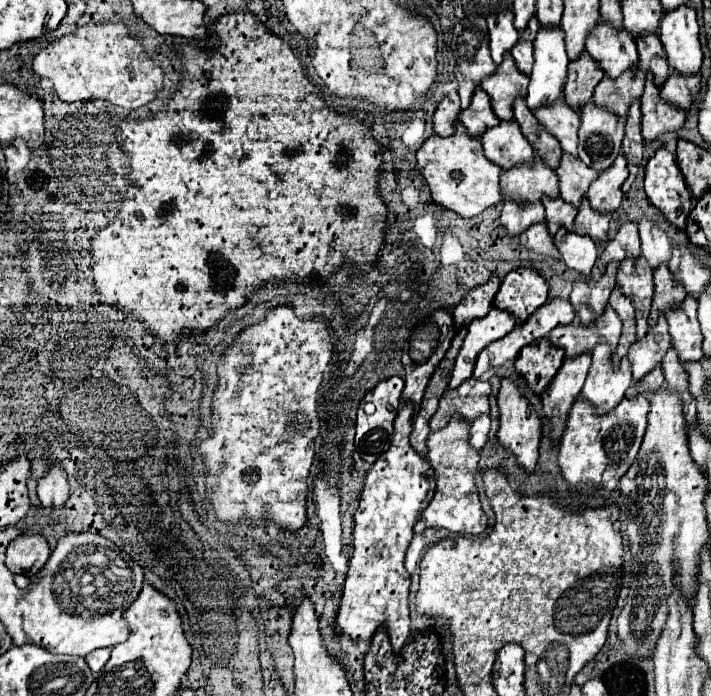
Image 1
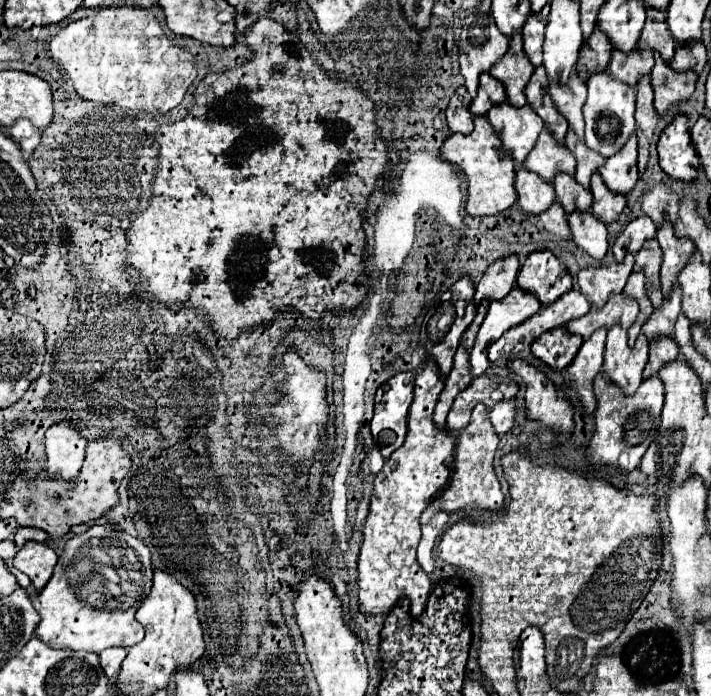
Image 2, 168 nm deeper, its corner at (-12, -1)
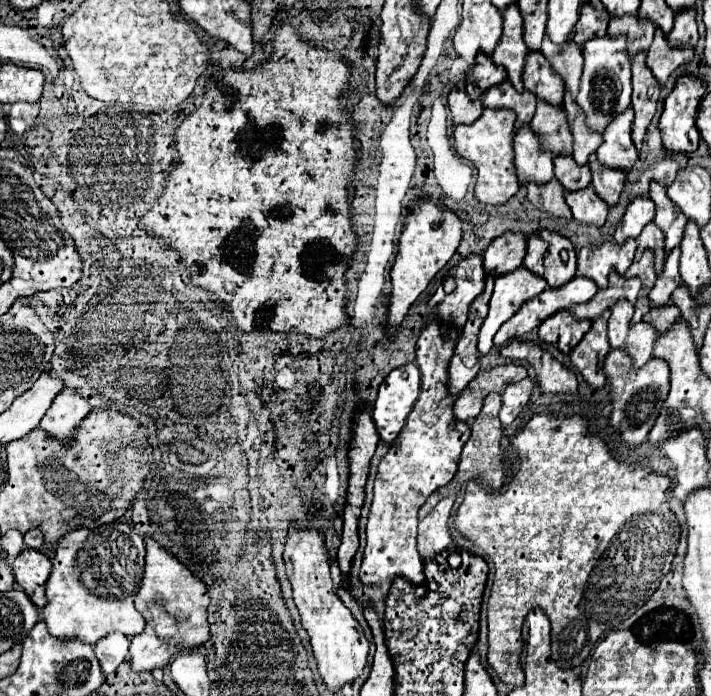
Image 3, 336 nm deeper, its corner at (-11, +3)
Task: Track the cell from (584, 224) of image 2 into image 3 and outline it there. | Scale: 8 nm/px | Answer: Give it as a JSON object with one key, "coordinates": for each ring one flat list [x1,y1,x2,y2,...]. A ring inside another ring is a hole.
{"coordinates":[[591,187,581,189,581,191,567,193,567,195,565,195,565,201,567,201,567,205,571,207,573,219,575,219,577,223,601,227,601,225,605,223,605,219,607,219,609,205,603,203,603,201,595,195,595,191,593,191]]}

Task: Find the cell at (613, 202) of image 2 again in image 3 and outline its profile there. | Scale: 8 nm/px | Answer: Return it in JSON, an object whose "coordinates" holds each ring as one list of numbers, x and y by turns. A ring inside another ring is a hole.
{"coordinates":[[595,155,589,157,589,169,593,175,591,187,595,189,595,193,609,205,617,205,619,195,623,191,623,181,625,181,625,173,623,171,615,171,609,167,603,167]]}

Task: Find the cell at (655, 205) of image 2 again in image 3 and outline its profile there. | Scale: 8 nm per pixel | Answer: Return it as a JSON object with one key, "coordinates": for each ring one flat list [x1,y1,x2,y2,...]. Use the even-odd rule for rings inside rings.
{"coordinates":[[663,159,663,161,657,161,657,163,649,165,649,167,641,173,641,177,639,177,639,181,637,181,637,185,639,185,639,195,641,195,641,197,649,197,649,183,651,183,651,181,657,181,659,185,669,187,671,181,675,181,677,169,679,169,679,165,677,165,673,159]]}

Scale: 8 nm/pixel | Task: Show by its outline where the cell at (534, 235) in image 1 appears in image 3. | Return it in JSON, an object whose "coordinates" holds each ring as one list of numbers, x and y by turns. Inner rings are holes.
{"coordinates":[[551,179,547,185,541,185,541,205,539,209,561,219,571,219,571,209,565,205,565,191,557,179]]}

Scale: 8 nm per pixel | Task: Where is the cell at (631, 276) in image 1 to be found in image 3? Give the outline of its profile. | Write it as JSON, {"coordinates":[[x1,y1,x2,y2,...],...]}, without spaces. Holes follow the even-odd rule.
{"coordinates":[[649,223,643,233,636,239,637,250,635,252,634,261,638,261,645,249,651,249,655,253,655,271,657,275,663,271,663,261,665,261,665,247,663,247,663,231,655,225]]}

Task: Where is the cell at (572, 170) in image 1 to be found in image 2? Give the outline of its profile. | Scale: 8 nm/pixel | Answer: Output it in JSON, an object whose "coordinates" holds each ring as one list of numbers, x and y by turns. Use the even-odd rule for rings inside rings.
{"coordinates":[[568,129,568,133,566,133,566,147,576,155,576,161,578,161,576,175,574,175,576,181,588,189,592,173,600,169,600,165,604,163,604,157,592,149,588,149,586,143,580,141,572,129]]}

